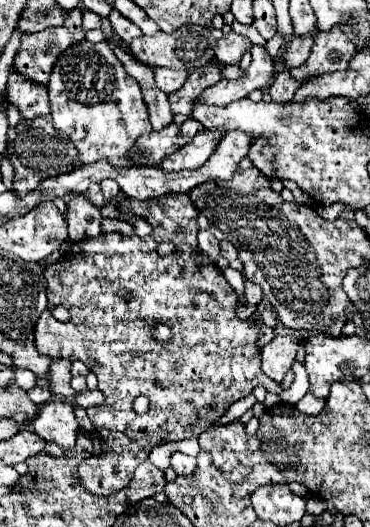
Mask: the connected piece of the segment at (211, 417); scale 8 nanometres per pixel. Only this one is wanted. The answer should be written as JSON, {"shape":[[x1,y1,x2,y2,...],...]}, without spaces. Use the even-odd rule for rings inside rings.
{"shape":[[161,195,150,201,128,197,120,201,119,209,134,214,144,212,144,217,153,223,153,233,145,239,127,239,119,233,105,233,97,239,73,243,57,263,45,269,49,305,41,313,35,327,35,345,39,353,49,355,51,359,63,357,69,361,79,359,89,363,89,369,99,379,97,389,103,391,105,403,89,407,87,415,105,441,103,453,107,459,83,463,77,475,91,493,103,497,123,489,131,481,133,471,145,461,151,447,165,441,199,437,201,431,205,431,217,417,225,413,227,405,247,397,257,385,263,385,269,393,283,391,281,383,273,383,273,379,261,371,261,355,255,347,255,333,259,331,251,317,247,321,237,319,237,295,231,285,219,273,215,263,197,263,197,209,193,207,189,195],[163,239,173,239,177,243,175,257,157,257,155,249],[57,305,63,305,69,311,69,321,61,323,53,319,51,311],[155,321,171,327,173,337,167,343,159,343,151,337,151,325],[137,395,149,397,147,415,135,415,133,399]]}

